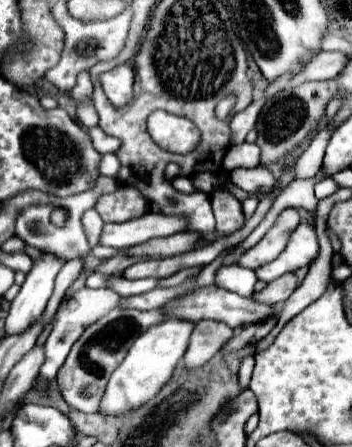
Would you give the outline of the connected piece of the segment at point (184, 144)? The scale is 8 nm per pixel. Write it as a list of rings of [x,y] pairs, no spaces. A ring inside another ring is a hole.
[[[157,110],[147,120],[151,138],[167,152],[189,154],[199,144],[199,128],[181,116]]]

